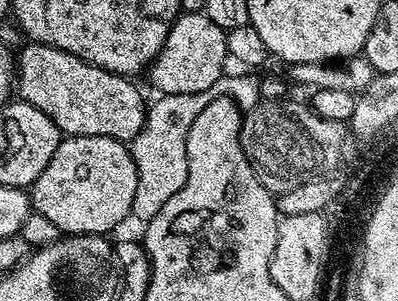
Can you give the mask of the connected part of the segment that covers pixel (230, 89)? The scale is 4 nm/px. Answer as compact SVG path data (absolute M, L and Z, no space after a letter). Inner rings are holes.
M241 72L245 74L222 74L219 79L215 80L214 86L208 87L207 90L199 91L197 94L171 94L162 93L157 100L150 103L146 111L144 128L136 135L133 141L130 141L130 152L132 160L136 166L136 177L139 178L139 183L135 190L135 200L132 203L131 214L136 220L141 220L140 223L146 224L163 208L163 203L171 198L172 194L177 194L182 189L183 183L187 180L187 134L195 118L198 117L200 111L215 98L227 96L237 102L237 105L243 112L249 111L255 105L261 102L261 84L260 79L253 74Z

